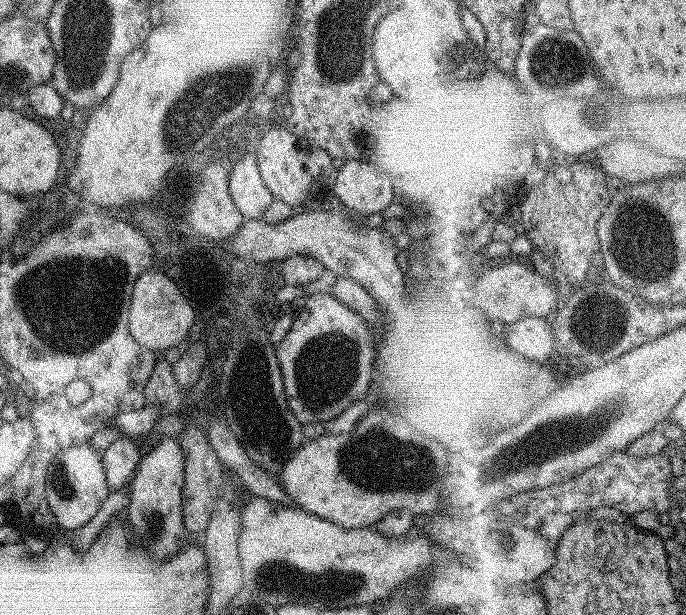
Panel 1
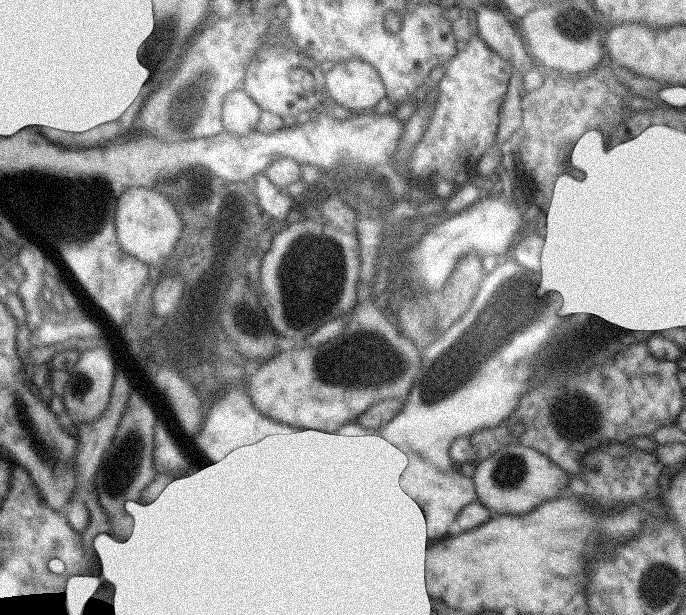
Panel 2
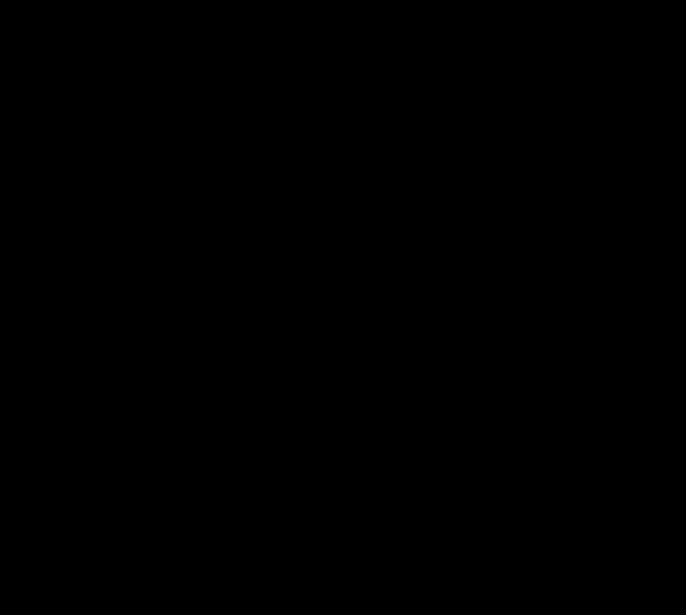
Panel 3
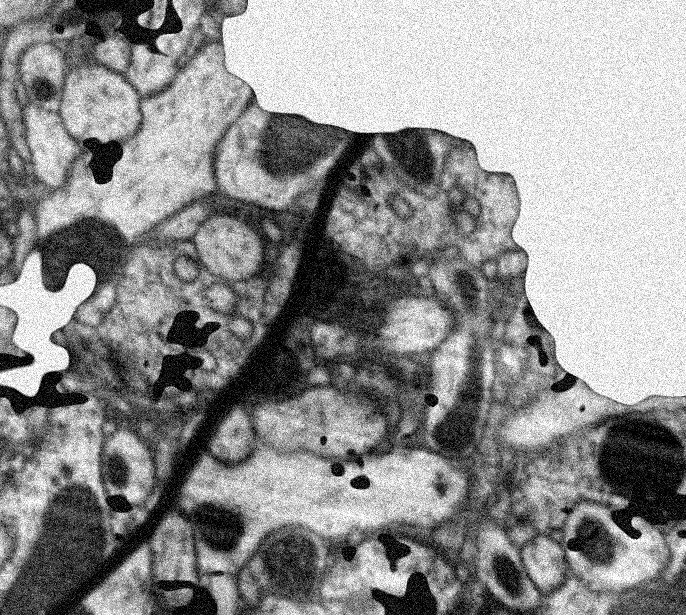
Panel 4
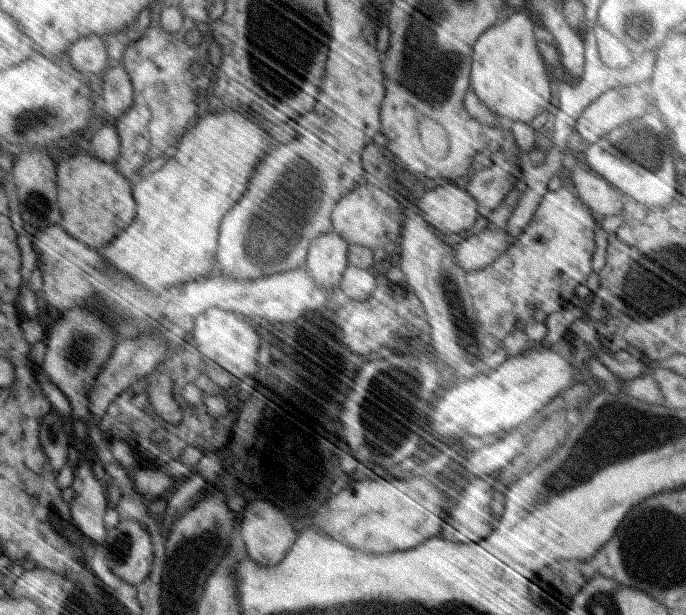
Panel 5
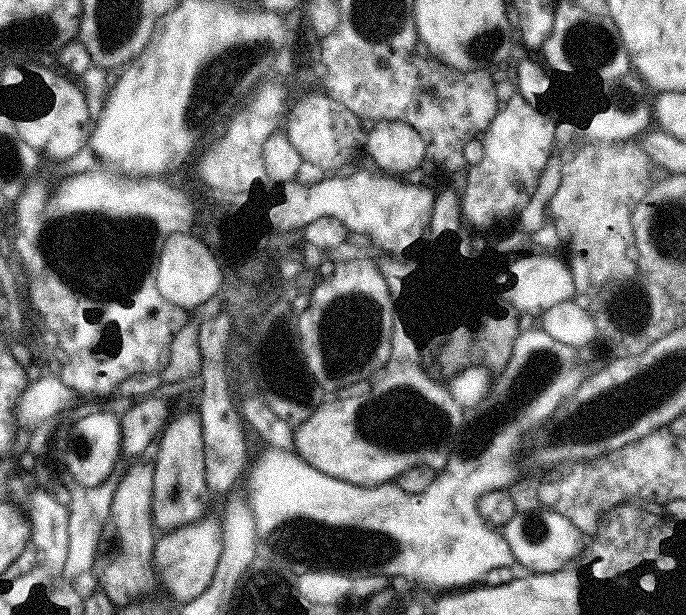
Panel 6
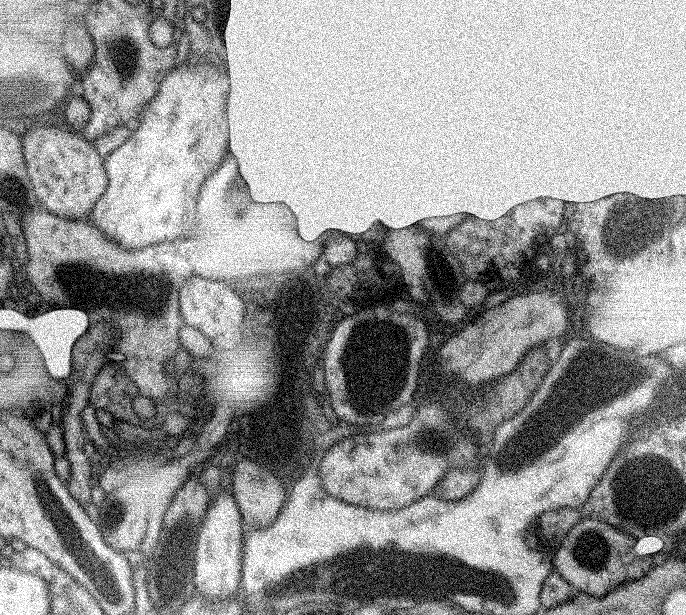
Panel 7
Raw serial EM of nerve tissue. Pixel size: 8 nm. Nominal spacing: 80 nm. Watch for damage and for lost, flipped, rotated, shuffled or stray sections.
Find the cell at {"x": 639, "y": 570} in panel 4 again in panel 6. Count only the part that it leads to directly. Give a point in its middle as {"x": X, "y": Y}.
{"x": 544, "y": 542}

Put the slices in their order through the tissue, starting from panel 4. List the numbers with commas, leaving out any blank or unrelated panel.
4, 5, 7, 2, 6, 1

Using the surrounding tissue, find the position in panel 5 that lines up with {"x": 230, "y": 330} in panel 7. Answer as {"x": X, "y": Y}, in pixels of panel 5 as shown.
{"x": 252, "y": 364}

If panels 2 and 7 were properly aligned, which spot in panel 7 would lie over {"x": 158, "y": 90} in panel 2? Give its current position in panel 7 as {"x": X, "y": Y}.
{"x": 222, "y": 178}

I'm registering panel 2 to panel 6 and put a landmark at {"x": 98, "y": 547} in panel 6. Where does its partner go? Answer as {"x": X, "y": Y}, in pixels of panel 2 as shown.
{"x": 101, "y": 480}

